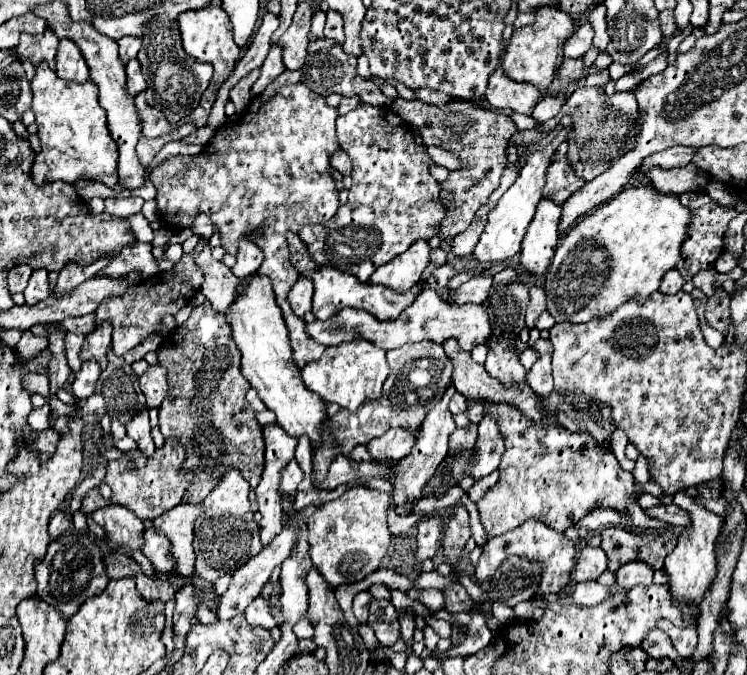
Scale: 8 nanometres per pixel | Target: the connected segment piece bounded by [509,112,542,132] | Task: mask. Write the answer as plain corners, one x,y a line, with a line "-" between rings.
510,112
510,117
513,119
514,123
519,130
527,130
534,129
536,131
541,132
541,122
534,120
531,116
527,116
524,114
519,114
516,112

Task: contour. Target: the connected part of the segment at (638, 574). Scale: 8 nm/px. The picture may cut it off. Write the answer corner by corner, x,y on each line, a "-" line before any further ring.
630,562
628,566
622,566
616,572
616,584
620,590
630,590
636,584
650,586
652,584
654,570
644,562

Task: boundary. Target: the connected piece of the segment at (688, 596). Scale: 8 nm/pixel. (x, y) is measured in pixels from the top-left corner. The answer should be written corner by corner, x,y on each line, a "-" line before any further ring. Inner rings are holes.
676,492
674,496
674,504
678,504
680,508
684,508
686,512
690,512
692,518
692,526
688,526
680,536
678,536
678,546
674,548
674,552
666,558
664,562
664,572
668,574
670,582
670,596
672,602
678,604
686,604
692,614
694,614
694,622
696,616
700,616
700,604
704,600
706,590
710,588
710,584
716,578
716,554
714,554
714,542
718,538
718,530
722,530
722,518
708,512
706,508
698,506
690,496
686,496
684,492

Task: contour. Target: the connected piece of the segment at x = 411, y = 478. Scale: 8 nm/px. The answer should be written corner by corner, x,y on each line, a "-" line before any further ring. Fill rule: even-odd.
450,384
448,390
444,392
442,400
426,414
426,418
422,422
422,428
420,428
420,434
418,434
418,442
414,444
412,452
402,458
402,470
398,470
398,478
394,480
394,496
392,496
392,500
398,506
400,514
408,514
410,512
408,506
406,506
406,502
414,500
414,498
420,498
420,490
430,480
430,476
434,474
434,470
438,468
438,464
444,460
444,456
448,452
450,434
456,430
454,416
448,410
448,402
450,402
450,398
454,394
456,394
456,388
454,388
454,384

